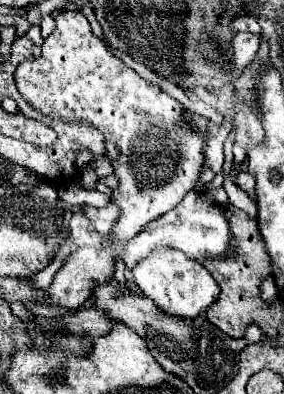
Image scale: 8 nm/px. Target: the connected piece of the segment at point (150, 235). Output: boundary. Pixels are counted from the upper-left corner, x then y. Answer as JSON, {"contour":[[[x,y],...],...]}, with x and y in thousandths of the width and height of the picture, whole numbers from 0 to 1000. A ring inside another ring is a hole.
{"contour":[[[669,485],[620,530],[549,551],[507,581],[437,617],[437,673],[465,683],[479,662],[507,657],[549,622],[592,622],[648,637],[662,652],[711,662],[711,652],[789,652],[810,637],[810,586],[782,530],[732,510],[704,485]]]}

